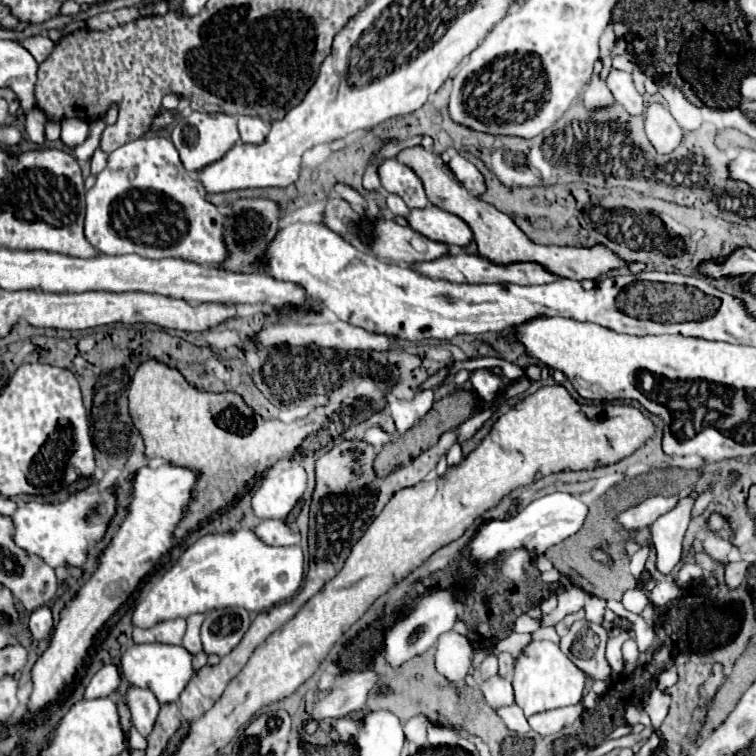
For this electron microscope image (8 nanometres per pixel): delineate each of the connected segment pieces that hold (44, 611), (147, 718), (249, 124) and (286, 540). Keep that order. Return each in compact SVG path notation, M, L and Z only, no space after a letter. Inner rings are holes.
M42 606L32 612L30 616L30 632L34 640L44 640L50 636L52 630L52 612L48 606Z
M130 686L124 694L124 702L128 704L128 708L132 712L132 722L134 722L136 730L142 736L148 736L154 728L154 722L156 722L158 710L160 710L160 702L156 702L156 696L150 690Z
M256 116L238 118L238 132L240 132L240 140L244 144L262 144L268 136L268 130L270 130L270 126Z
M262 520L254 528L254 534L268 546L292 546L300 542L300 534L284 520Z

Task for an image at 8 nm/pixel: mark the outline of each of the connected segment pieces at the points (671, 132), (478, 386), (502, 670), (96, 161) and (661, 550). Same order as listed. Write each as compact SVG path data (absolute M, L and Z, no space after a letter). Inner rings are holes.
M662 104L648 106L644 132L658 154L670 154L682 140L682 128Z
M492 368L472 370L470 382L472 382L474 390L480 394L480 398L484 398L484 400L490 400L496 394L496 390L502 386L502 378L498 374L494 374Z
M502 652L502 654L498 654L498 674L502 676L502 678L508 678L510 674L512 674L512 656L508 654L508 652Z
M100 148L94 152L94 156L92 156L92 174L96 176L96 174L100 174L102 170L104 170L104 166L106 166L106 160L108 160L108 154L106 152L102 152Z
M692 494L688 498L682 498L680 504L670 510L668 514L660 516L652 526L652 542L658 552L658 570L662 574L668 574L676 568L680 562L680 552L682 552L682 538L690 522L690 510L692 502L698 498L698 494Z

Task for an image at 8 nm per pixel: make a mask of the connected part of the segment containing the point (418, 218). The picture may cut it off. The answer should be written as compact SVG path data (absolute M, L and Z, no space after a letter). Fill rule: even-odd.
M436 206L412 210L408 216L408 222L410 222L410 228L420 232L422 236L448 246L464 248L474 240L470 226L462 218L446 210L440 210Z

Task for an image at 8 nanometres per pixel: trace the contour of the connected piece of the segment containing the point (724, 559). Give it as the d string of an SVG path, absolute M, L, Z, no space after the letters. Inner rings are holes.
M712 514L708 520L708 526L714 530L712 536L704 540L704 550L722 564L728 564L728 554L732 550L732 532L726 524L726 520L720 514Z

